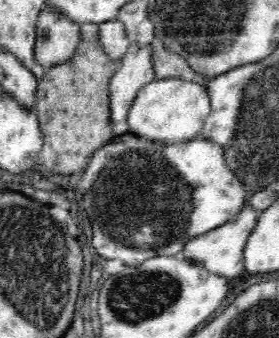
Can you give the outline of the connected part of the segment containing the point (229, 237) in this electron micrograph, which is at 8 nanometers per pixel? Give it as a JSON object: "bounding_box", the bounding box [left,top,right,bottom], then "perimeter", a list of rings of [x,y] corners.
{"bounding_box":[180,204,259,276],"perimeter":[[[245,204],[244,208],[237,214],[233,220],[203,234],[203,236],[197,236],[194,239],[189,239],[186,246],[183,247],[183,251],[180,255],[185,261],[190,261],[195,265],[201,265],[207,271],[217,274],[219,276],[237,276],[245,270],[245,263],[243,263],[243,250],[245,250],[245,243],[253,228],[257,226],[259,220],[259,212],[255,212],[255,209],[251,208],[251,205]]]}

